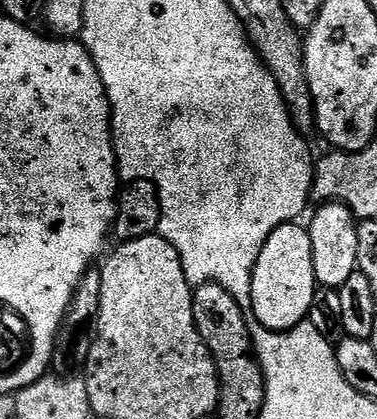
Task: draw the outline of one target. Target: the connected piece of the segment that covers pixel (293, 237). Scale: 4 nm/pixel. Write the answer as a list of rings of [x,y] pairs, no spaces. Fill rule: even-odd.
[[[298,221],[286,222],[281,228],[277,228],[269,236],[269,240],[265,240],[265,248],[261,248],[261,256],[257,256],[257,264],[253,268],[251,273],[251,304],[249,307],[250,313],[253,315],[255,313],[254,321],[258,325],[265,327],[266,330],[277,330],[280,332],[291,332],[296,328],[294,326],[302,327],[304,323],[308,321],[309,315],[311,313],[311,305],[313,304],[313,296],[317,289],[317,283],[315,280],[315,273],[313,272],[313,244],[311,243],[311,232],[306,225],[300,224]]]

